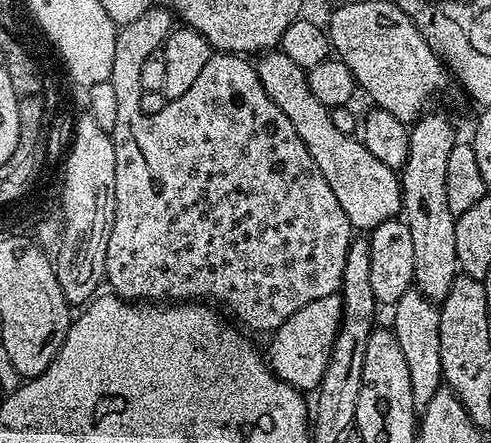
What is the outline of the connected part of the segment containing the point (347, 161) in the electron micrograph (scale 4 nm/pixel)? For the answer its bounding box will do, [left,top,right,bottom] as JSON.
[257,51,403,231]

